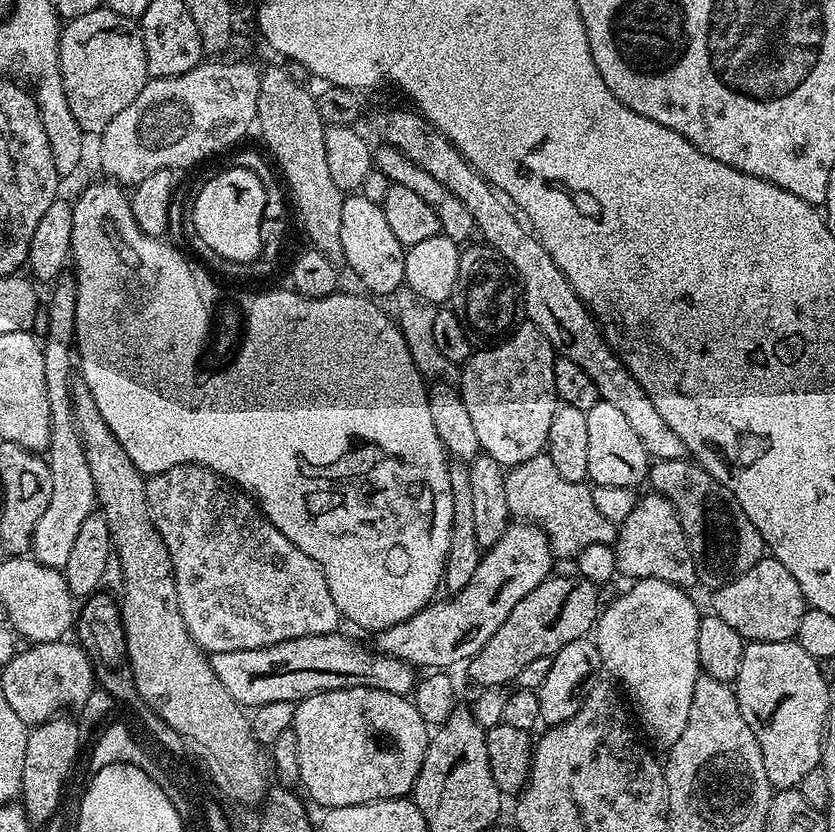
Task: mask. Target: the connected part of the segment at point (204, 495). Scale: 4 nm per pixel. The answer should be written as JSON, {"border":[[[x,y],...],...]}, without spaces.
{"border":[[[175,464],[170,470],[149,475],[146,483],[148,485],[148,509],[152,511],[152,521],[166,546],[168,557],[172,559],[172,577],[176,580],[182,616],[190,634],[205,653],[254,650],[277,644],[283,640],[293,640],[303,636],[324,636],[328,632],[337,631],[336,623],[341,623],[342,617],[330,594],[330,586],[324,577],[323,568],[317,564],[314,558],[310,558],[302,549],[294,546],[294,542],[290,542],[290,538],[286,538],[286,534],[279,532],[267,518],[261,515],[257,505],[247,495],[242,494],[241,489],[232,481],[214,470],[203,468],[200,464]]]}

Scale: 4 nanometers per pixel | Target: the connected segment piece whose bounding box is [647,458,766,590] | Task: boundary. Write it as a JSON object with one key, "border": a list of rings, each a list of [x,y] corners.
{"border":[[[691,459],[683,460],[656,460],[648,469],[647,479],[652,480],[651,486],[657,493],[667,496],[676,508],[684,527],[693,537],[704,535],[704,553],[698,556],[699,583],[709,584],[709,589],[721,588],[724,584],[729,584],[731,580],[736,580],[746,570],[750,570],[758,561],[765,559],[766,545],[762,534],[746,518],[742,506],[732,497],[732,492],[725,484],[719,484],[708,471],[700,467]]]}

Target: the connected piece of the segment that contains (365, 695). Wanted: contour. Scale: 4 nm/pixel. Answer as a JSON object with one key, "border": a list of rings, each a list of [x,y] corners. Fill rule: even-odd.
{"border":[[[338,688],[308,696],[296,704],[294,727],[298,738],[300,784],[328,810],[407,797],[419,778],[430,739],[429,729],[411,699],[377,688]]]}

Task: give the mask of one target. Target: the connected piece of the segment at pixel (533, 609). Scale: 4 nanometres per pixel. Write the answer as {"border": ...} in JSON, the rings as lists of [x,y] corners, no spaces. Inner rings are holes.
{"border":[[[559,574],[548,577],[534,588],[526,597],[514,606],[506,621],[495,631],[494,635],[487,640],[486,646],[481,648],[476,655],[467,663],[469,676],[481,687],[501,687],[511,683],[519,674],[526,662],[532,662],[535,658],[555,655],[556,650],[564,644],[583,639],[595,625],[600,613],[600,600],[598,592],[599,585],[589,580],[579,579],[578,584],[573,588],[573,582],[566,576]]]}

